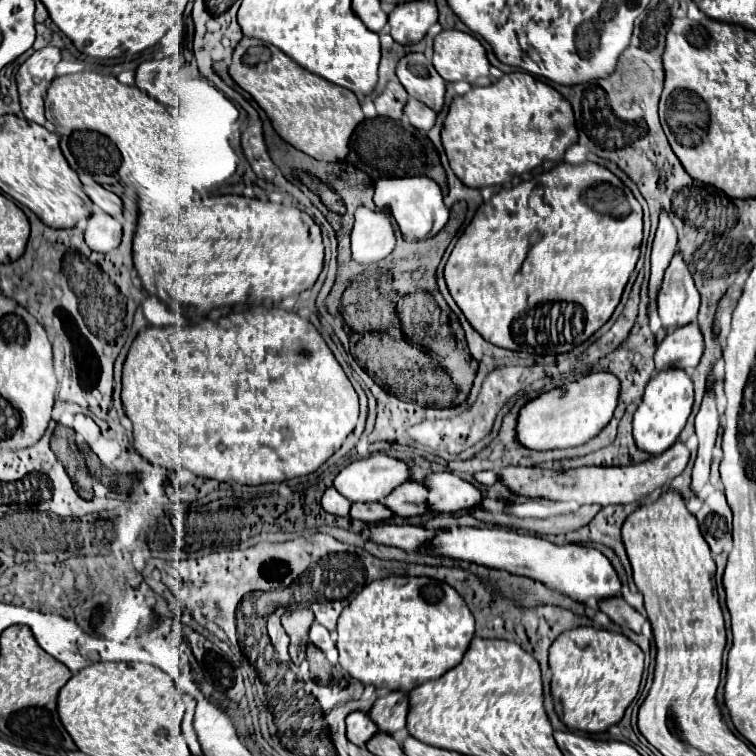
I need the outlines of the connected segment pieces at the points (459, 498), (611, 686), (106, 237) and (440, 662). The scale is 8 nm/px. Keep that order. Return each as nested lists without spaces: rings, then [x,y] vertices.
[[[432,473],[424,485],[430,487],[428,501],[432,511],[454,513],[462,509],[474,509],[484,503],[482,491],[454,473]]]
[[[594,627],[564,631],[550,647],[552,693],[560,693],[562,721],[572,731],[600,733],[616,725],[638,695],[644,653],[622,633]]]
[[[96,211],[88,219],[88,227],[86,227],[84,235],[86,235],[86,245],[92,251],[108,253],[120,245],[122,225],[114,217],[106,215],[104,211]]]
[[[386,577],[372,581],[342,611],[336,647],[340,651],[340,665],[354,679],[370,683],[376,689],[408,693],[462,661],[474,639],[474,615],[454,587],[446,585],[446,591],[442,591],[438,585],[424,583],[426,577]]]

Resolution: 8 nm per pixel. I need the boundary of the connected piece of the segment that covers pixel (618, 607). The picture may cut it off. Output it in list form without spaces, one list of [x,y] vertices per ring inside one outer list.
[[[612,597],[612,599],[602,599],[600,601],[600,611],[606,613],[614,623],[618,623],[620,627],[626,627],[634,633],[642,631],[642,625],[646,623],[646,617],[640,615],[638,611],[634,611],[624,599],[620,597]]]

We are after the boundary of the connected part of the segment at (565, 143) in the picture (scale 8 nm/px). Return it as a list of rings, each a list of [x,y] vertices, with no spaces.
[[[514,71],[506,73],[498,83],[474,87],[470,93],[454,97],[446,117],[446,127],[442,129],[442,143],[456,177],[472,189],[482,189],[502,187],[510,183],[514,175],[532,171],[542,161],[562,161],[566,149],[578,143],[578,131],[574,125],[574,111],[566,97],[530,73]]]

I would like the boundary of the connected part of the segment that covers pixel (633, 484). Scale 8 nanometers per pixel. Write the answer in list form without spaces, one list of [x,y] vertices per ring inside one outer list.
[[[676,441],[674,447],[668,447],[662,455],[656,455],[644,463],[626,465],[626,467],[576,467],[576,469],[542,469],[542,467],[504,467],[500,481],[510,487],[510,491],[528,497],[544,497],[550,501],[574,501],[578,505],[616,505],[616,503],[634,503],[644,501],[666,487],[674,477],[686,469],[690,461],[690,449],[686,443]]]

